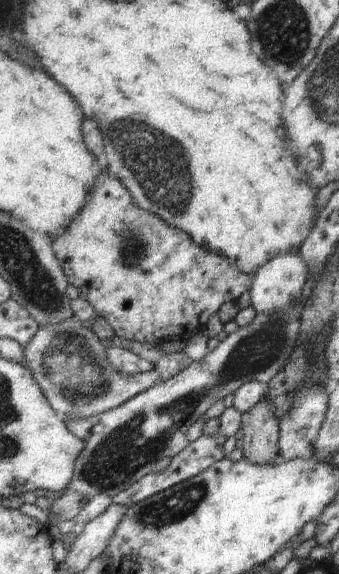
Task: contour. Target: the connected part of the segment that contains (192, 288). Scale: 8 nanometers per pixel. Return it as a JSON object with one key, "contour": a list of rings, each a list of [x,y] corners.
{"contour":[[[104,168],[98,184],[92,189],[92,194],[86,206],[82,208],[80,214],[70,224],[70,228],[65,230],[66,232],[63,235],[52,241],[52,247],[67,280],[78,289],[81,298],[88,300],[95,307],[98,314],[110,324],[115,334],[129,341],[153,342],[154,344],[167,339],[187,341],[189,338],[193,338],[195,334],[199,335],[199,332],[207,330],[207,324],[209,324],[211,316],[217,314],[225,302],[235,303],[247,290],[254,286],[254,277],[245,274],[239,267],[232,265],[227,257],[220,255],[218,252],[210,251],[208,248],[204,248],[203,245],[198,245],[187,232],[169,226],[167,222],[163,224],[163,220],[159,216],[153,216],[151,212],[141,210],[133,200],[129,190],[125,188],[125,185],[117,177],[113,176],[107,168]]]}

